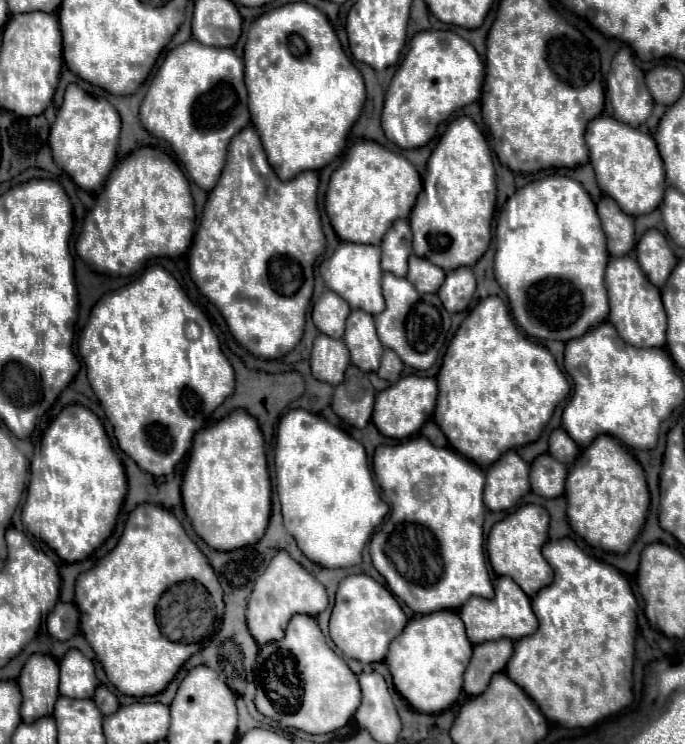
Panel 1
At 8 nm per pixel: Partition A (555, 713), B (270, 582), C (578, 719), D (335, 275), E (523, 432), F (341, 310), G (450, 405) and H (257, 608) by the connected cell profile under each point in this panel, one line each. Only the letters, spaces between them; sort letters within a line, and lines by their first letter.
A C
B H
D
E G
F

